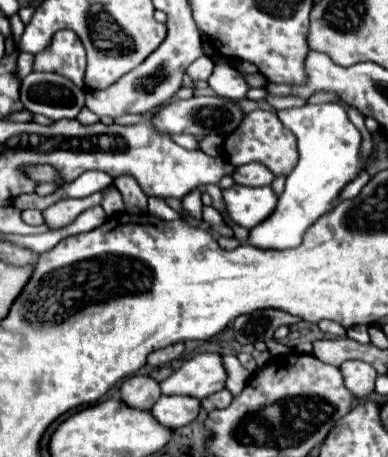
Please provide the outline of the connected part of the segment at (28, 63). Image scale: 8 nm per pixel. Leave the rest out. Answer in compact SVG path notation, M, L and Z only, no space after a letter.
M20 52L18 54L18 60L16 60L16 76L22 80L26 78L30 72L32 72L32 54L26 54L26 52Z

